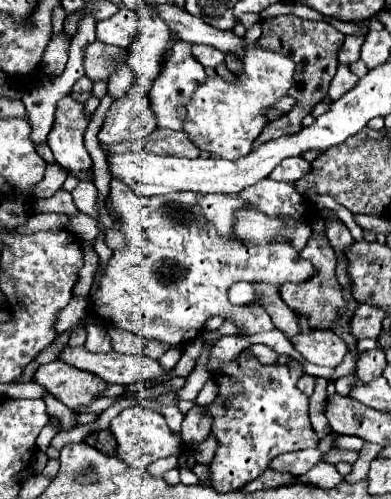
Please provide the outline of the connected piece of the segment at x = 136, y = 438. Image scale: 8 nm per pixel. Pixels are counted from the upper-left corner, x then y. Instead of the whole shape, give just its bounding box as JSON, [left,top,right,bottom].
[110,404,186,470]

